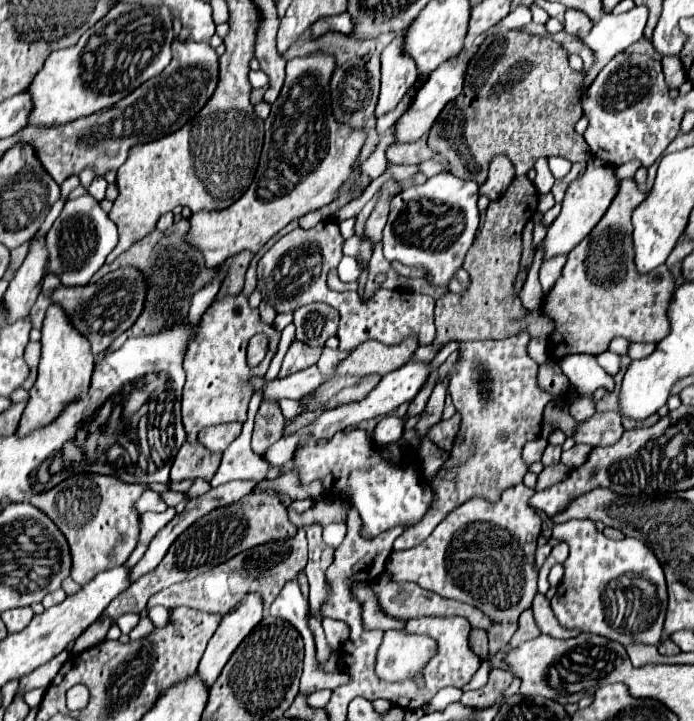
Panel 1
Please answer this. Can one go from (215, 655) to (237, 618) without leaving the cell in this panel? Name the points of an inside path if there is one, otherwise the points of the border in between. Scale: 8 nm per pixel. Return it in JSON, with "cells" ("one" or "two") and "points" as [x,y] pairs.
{"cells":"one","points":[[215,654]]}

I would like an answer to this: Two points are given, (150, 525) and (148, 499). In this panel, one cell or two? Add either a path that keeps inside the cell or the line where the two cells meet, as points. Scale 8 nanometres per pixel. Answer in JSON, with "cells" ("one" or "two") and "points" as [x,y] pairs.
{"cells":"two","points":[[141,516],[147,512],[165,512],[165,510],[167,510],[168,507]]}

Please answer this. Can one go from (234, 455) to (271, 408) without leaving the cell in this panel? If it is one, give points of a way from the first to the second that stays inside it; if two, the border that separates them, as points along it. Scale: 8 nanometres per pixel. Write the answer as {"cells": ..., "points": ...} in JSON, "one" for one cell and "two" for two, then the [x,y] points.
{"cells":"two","points":[[262,455],[255,454],[255,452],[253,452],[252,433],[254,430],[254,417],[257,415],[259,406],[261,405],[261,402],[264,399]]}

